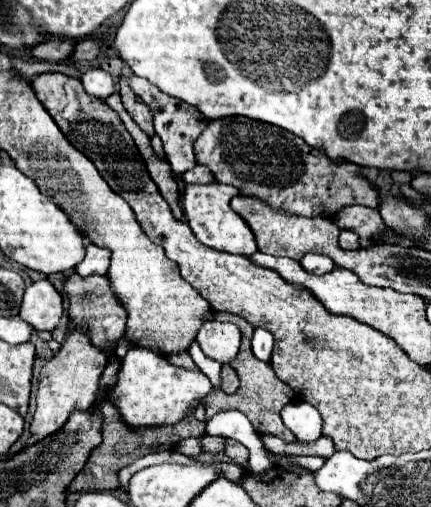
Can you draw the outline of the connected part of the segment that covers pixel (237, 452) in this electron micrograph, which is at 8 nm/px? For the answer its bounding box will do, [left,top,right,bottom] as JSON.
[220,440,248,464]

